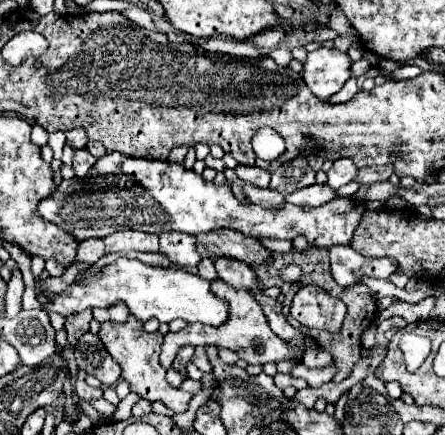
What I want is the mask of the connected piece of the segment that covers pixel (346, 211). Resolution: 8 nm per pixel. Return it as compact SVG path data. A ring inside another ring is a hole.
M106 153L106 157L98 159L88 171L88 177L82 181L82 193L78 191L76 197L74 193L62 195L56 191L38 205L42 219L72 233L76 241L106 237L124 229L156 235L164 231L200 235L214 229L232 229L254 239L292 241L298 235L304 235L312 247L348 245L366 211L368 201L356 197L336 197L320 207L298 207L284 203L276 209L264 209L246 199L236 199L230 183L216 185L214 181L206 181L200 173L186 169L180 163L132 159L124 157L122 153Z

